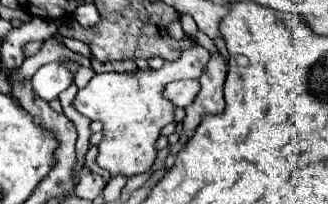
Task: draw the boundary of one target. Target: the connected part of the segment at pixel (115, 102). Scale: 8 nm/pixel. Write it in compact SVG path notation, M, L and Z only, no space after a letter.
M194 43L184 49L178 61L164 63L160 69L136 69L134 73L100 73L90 79L90 83L80 89L74 97L74 107L88 119L98 119L104 125L104 139L98 145L96 163L112 177L116 175L138 175L146 173L154 159L154 143L160 135L160 129L172 123L174 105L162 97L162 89L168 81L176 79L194 79L202 73L210 53Z

